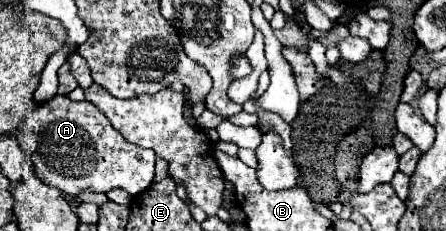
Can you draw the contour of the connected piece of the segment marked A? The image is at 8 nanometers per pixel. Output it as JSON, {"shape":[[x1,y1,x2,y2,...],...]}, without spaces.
{"shape":[[55,95,51,101,41,103,23,121,17,141,33,161,37,175,71,197,79,197,81,193,107,193,117,187,135,197,151,185,155,175,155,151,129,143,85,99,71,101,67,95]]}

